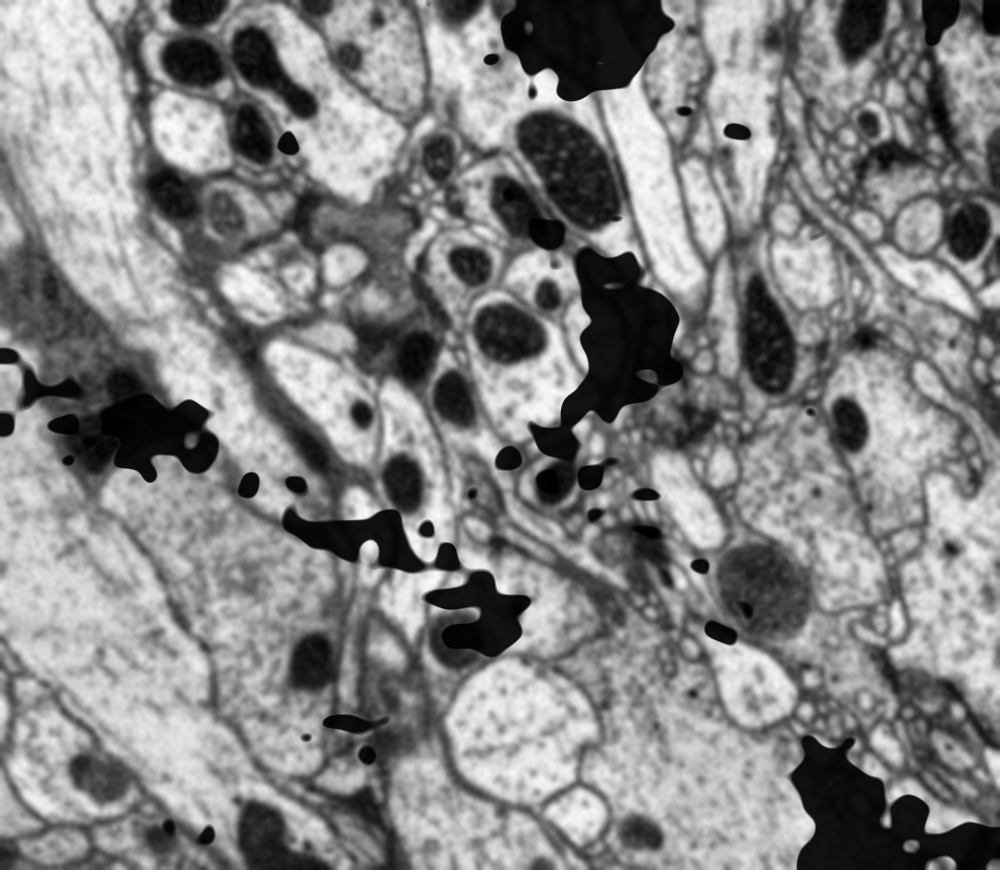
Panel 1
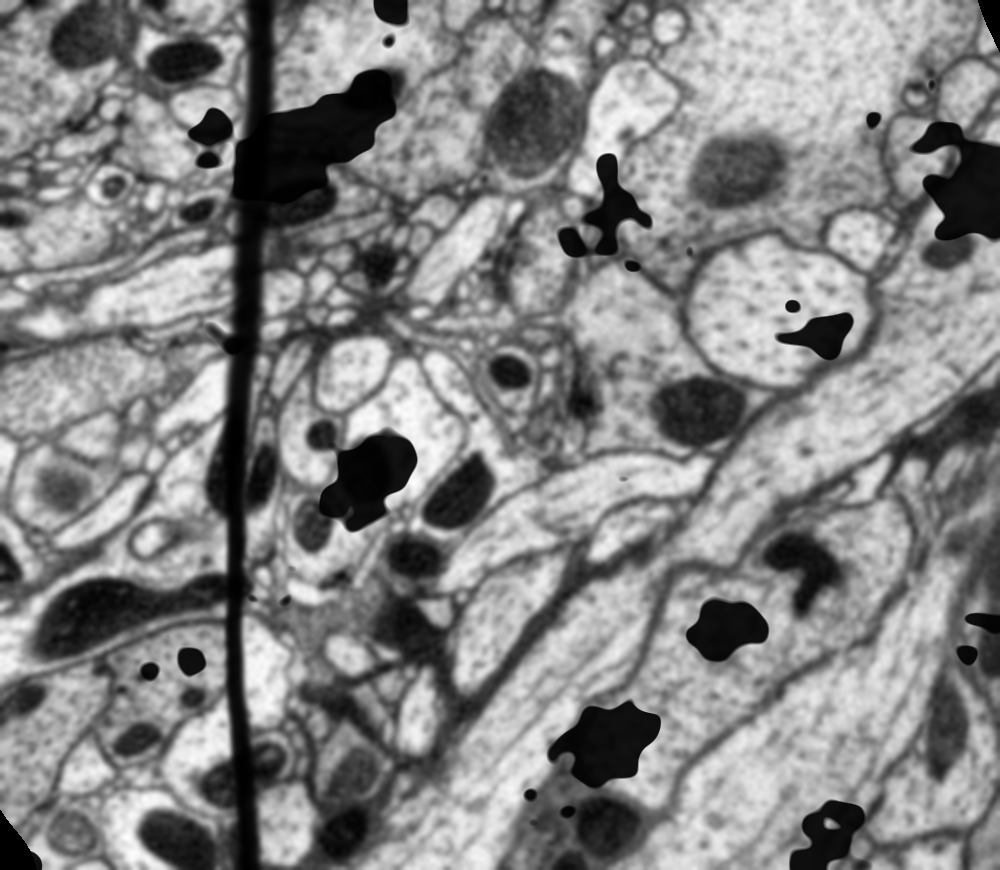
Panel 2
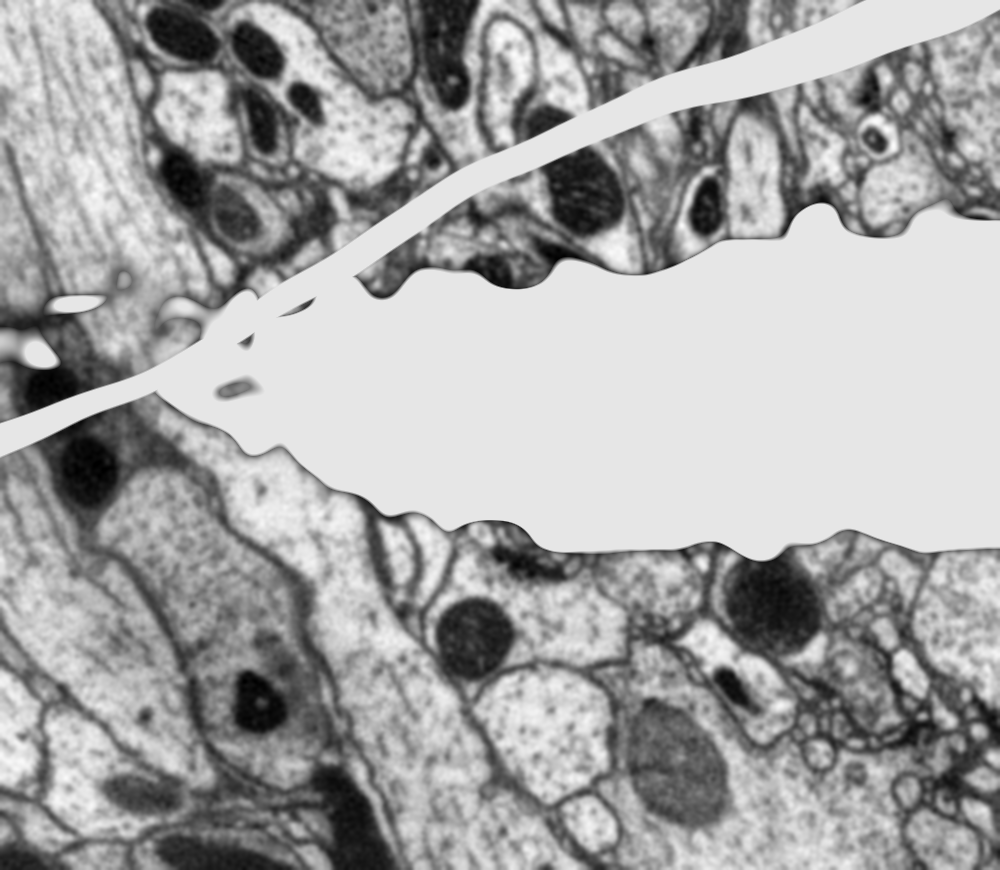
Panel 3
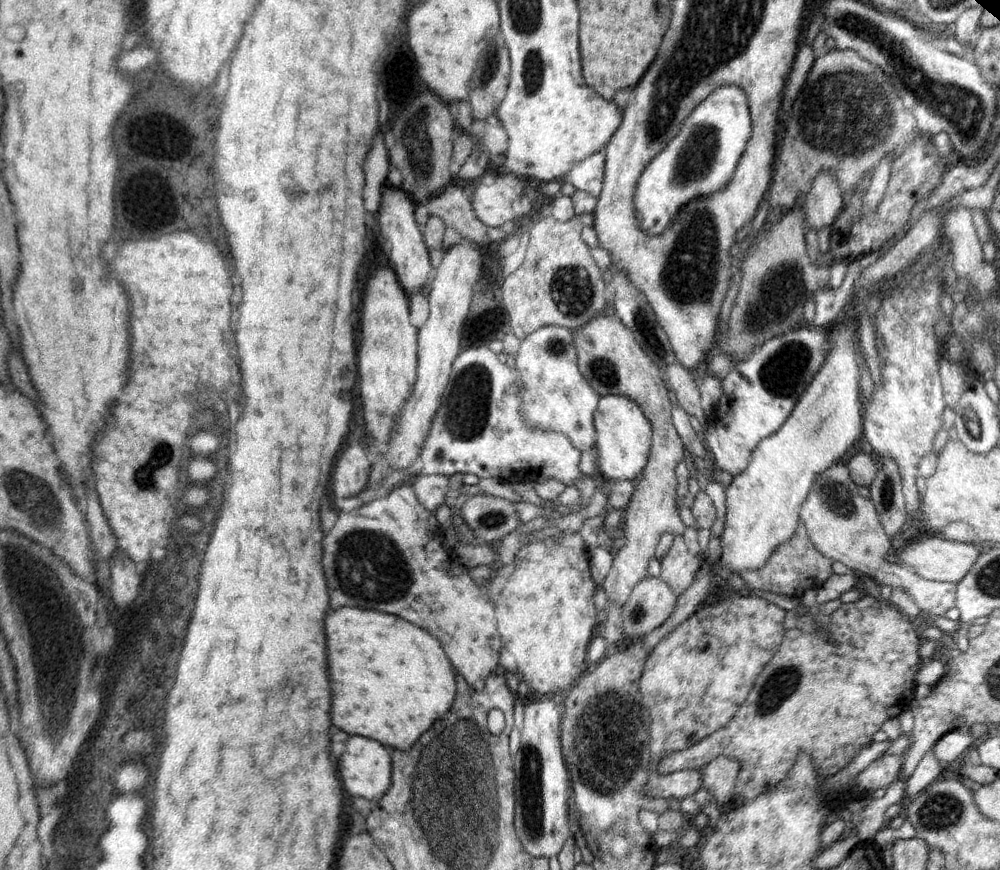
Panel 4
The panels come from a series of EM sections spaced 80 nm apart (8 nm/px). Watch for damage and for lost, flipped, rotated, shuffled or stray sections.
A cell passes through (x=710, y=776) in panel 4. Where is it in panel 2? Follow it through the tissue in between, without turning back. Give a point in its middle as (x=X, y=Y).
(x=458, y=10)

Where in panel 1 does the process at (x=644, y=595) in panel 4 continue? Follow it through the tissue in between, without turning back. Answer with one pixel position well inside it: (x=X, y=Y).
(x=722, y=470)

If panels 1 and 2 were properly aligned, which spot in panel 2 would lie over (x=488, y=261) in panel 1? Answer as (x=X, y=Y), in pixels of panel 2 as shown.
(x=307, y=513)

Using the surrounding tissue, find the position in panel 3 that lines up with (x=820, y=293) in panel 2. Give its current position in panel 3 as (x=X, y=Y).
(x=541, y=769)

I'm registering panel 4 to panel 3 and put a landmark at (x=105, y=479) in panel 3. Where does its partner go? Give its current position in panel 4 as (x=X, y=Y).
(x=166, y=216)

